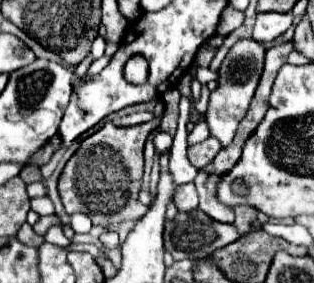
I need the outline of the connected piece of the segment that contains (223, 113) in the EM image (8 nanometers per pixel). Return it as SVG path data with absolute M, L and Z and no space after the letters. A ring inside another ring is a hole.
M240 40L232 46L232 50L228 52L226 60L222 62L220 68L220 78L218 78L218 88L210 94L210 102L208 102L208 112L206 112L206 122L210 126L212 136L216 136L222 144L222 148L226 148L234 134L236 128L240 124L240 120L244 118L250 100L254 96L254 90L258 86L260 74L262 74L262 66L264 66L264 46L256 40Z

